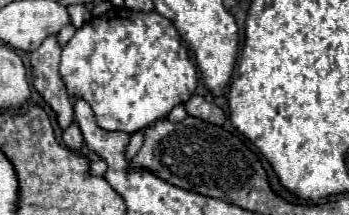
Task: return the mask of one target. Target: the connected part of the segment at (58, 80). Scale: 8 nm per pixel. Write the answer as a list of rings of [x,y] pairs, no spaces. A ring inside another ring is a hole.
[[[48,36],[40,44],[40,48],[30,54],[32,84],[56,112],[60,128],[68,128],[70,122],[74,120],[74,112],[72,112],[70,96],[68,96],[62,76],[58,72],[60,52],[62,52],[62,48],[58,44],[58,38]]]

